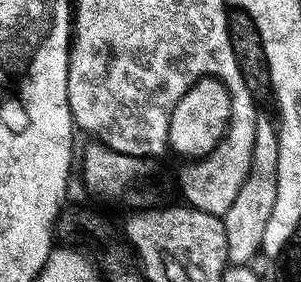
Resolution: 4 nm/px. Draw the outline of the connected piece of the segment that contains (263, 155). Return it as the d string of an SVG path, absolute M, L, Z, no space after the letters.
M264 115L257 116L250 146L252 158L246 173L243 174L238 188L235 190L229 209L222 216L226 227L226 243L228 259L232 265L248 265L264 244L266 223L270 219L270 211L274 209L274 195L278 195L278 135L277 126Z

